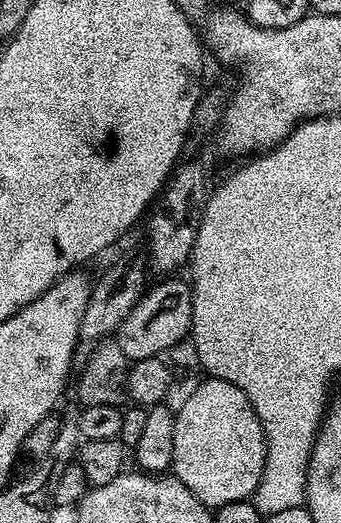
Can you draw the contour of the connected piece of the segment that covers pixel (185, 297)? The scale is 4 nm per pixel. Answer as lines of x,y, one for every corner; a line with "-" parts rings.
159,279
155,286
152,284
135,304
133,311
129,311
125,323
121,323
117,340
128,362
166,354
166,349
173,348
182,337
184,340
190,334
191,286
186,280
167,280
171,279

